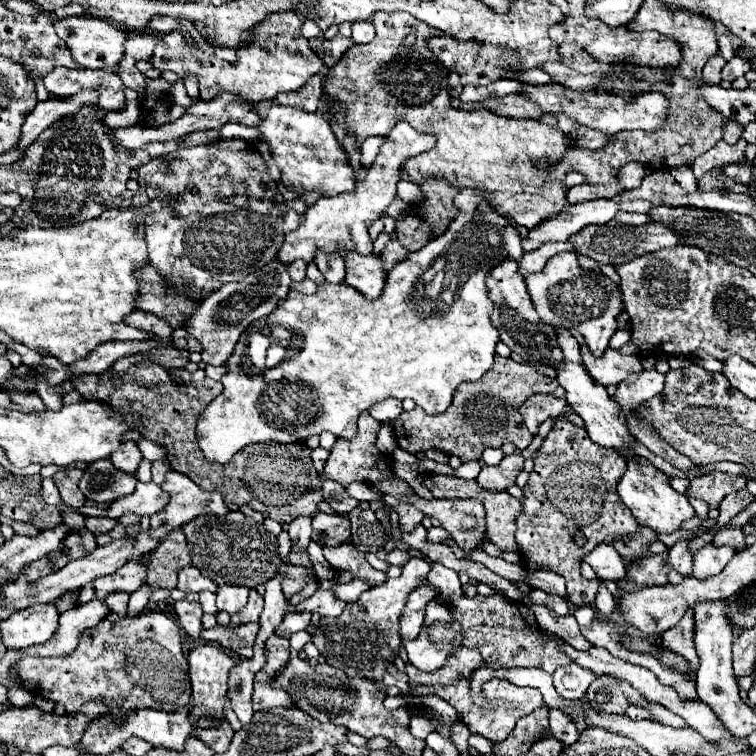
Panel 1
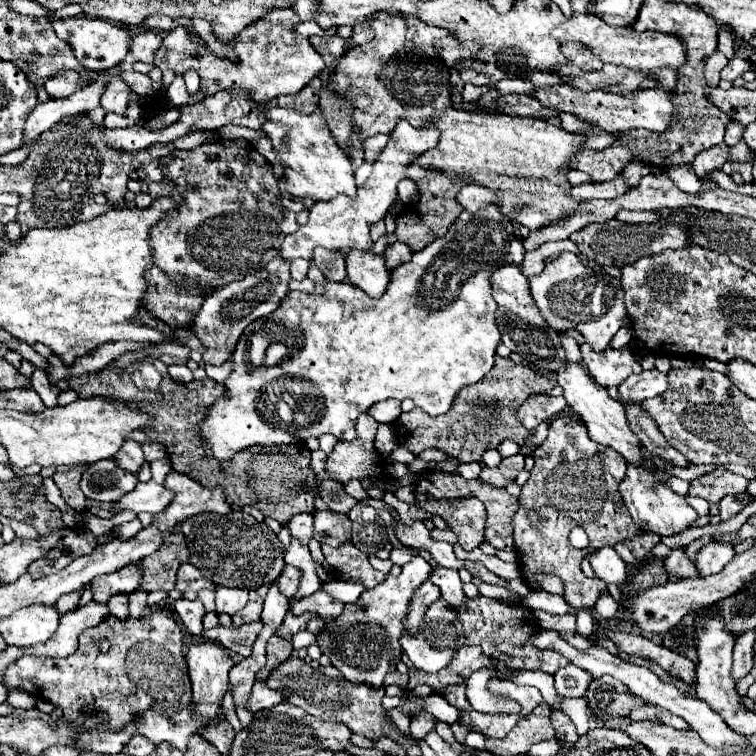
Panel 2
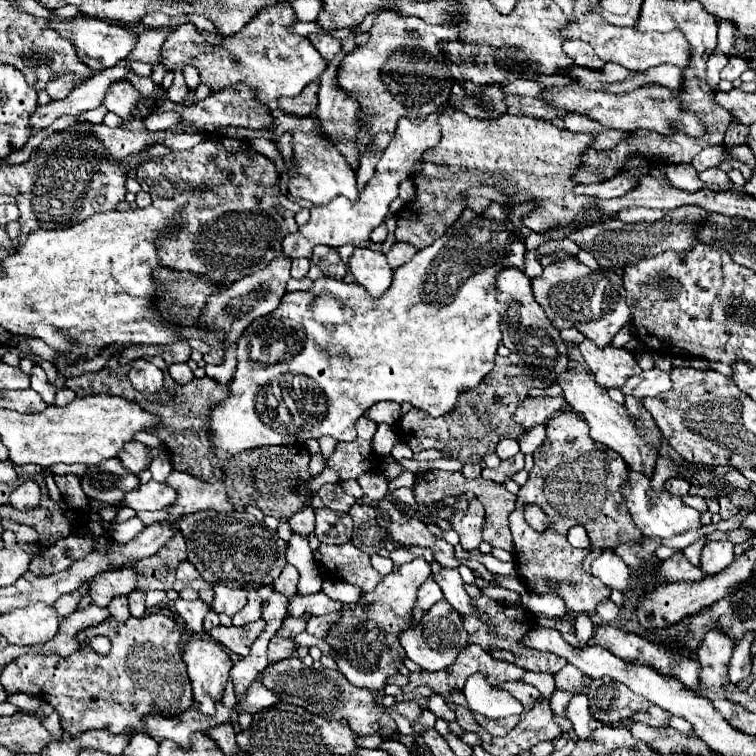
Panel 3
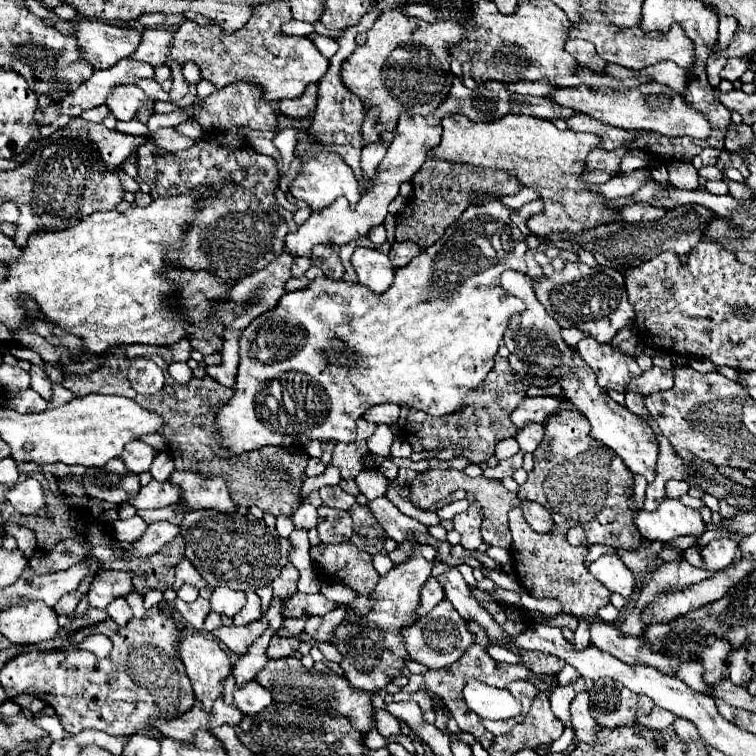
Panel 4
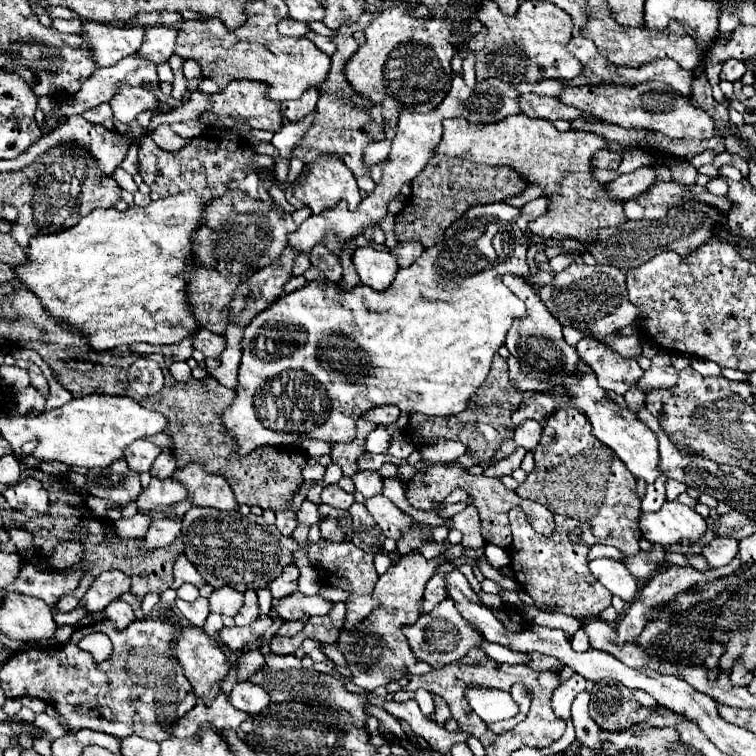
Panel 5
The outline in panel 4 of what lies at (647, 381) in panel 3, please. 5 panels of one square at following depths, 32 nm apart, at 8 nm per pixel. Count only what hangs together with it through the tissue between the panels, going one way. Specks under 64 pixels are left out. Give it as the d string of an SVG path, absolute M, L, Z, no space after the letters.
M652 366L650 370L646 370L640 378L632 380L632 384L628 384L626 390L630 392L640 392L644 396L652 394L652 392L660 392L660 390L668 390L674 386L674 368L658 368Z

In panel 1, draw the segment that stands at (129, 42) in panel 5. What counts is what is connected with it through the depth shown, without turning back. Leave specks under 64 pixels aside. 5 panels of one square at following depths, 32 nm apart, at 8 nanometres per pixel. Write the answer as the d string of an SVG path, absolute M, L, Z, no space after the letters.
M72 16L54 22L56 34L68 44L72 58L82 68L116 68L118 62L124 58L124 44L128 40L128 32L112 26L106 20L90 18L90 16Z

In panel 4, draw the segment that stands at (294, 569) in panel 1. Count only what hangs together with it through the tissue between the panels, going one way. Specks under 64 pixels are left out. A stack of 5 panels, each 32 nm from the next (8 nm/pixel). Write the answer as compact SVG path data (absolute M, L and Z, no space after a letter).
M286 564L280 572L280 576L272 582L272 592L278 598L288 598L296 592L296 582L298 582L298 570L292 564Z

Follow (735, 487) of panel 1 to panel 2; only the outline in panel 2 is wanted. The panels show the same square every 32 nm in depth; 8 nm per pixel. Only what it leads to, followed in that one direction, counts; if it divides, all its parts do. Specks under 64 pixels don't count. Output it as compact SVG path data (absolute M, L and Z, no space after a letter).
M716 468L714 472L710 472L708 476L696 478L690 482L690 496L700 496L700 498L708 498L708 502L720 502L720 498L724 498L726 494L736 494L736 492L744 492L748 488L748 482L744 476L734 474L726 468Z

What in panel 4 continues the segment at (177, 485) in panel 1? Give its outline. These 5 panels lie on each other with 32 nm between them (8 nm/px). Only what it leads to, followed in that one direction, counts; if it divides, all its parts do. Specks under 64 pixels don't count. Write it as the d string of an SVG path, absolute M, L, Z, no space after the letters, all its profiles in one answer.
M174 470L170 480L182 488L182 502L186 502L188 508L212 508L218 512L236 510L230 490L220 478L208 478L198 470Z

